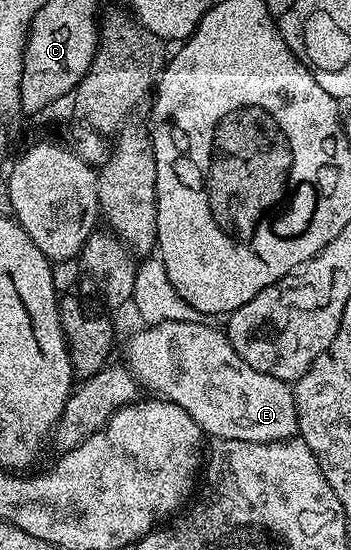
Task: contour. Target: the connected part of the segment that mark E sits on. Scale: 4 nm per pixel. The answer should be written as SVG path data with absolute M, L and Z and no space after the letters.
M203 322L144 325L124 344L122 365L140 387L148 386L152 395L185 408L204 435L211 438L285 442L296 437L299 417L292 387L249 368L229 344L226 333Z

